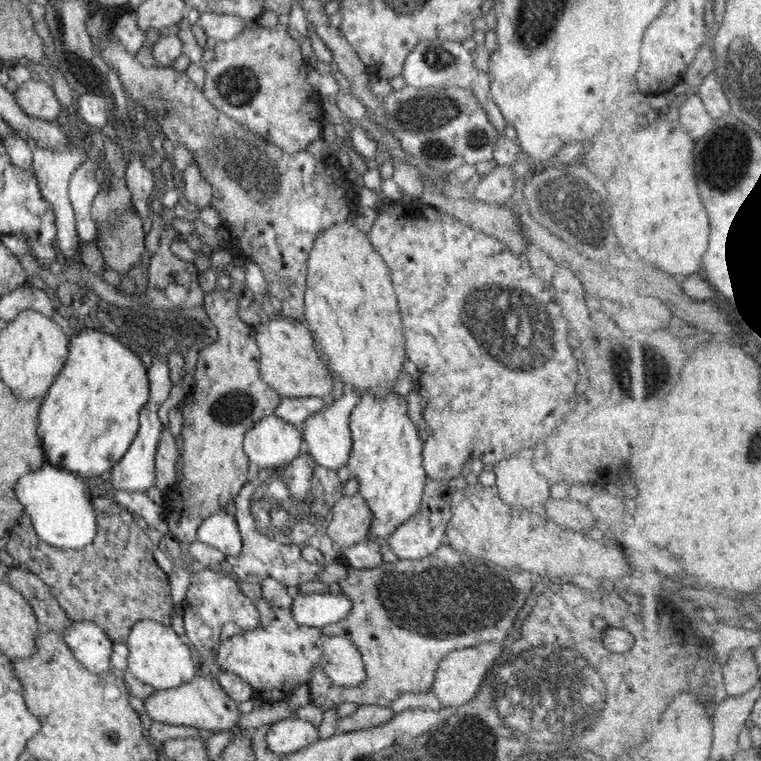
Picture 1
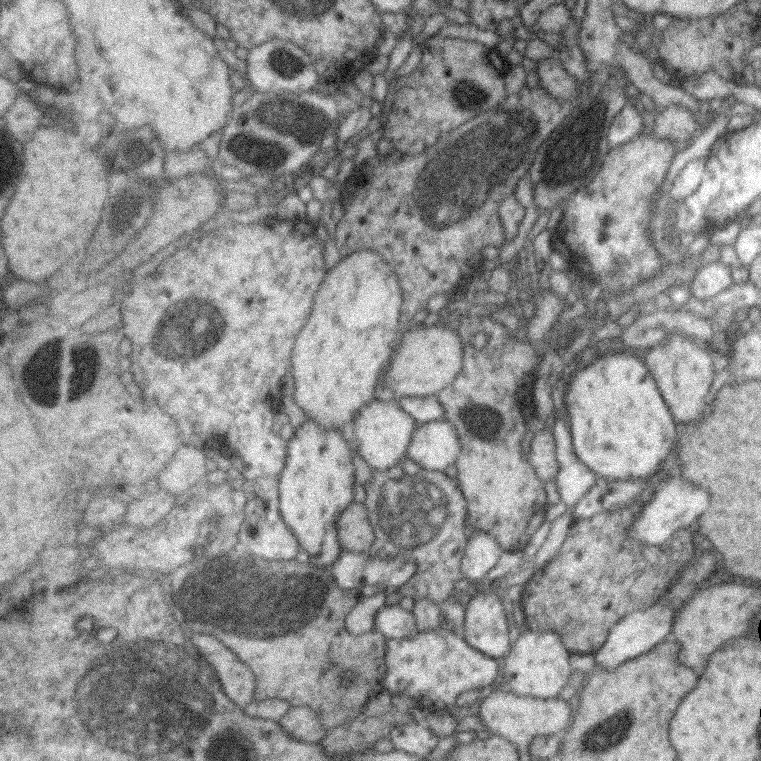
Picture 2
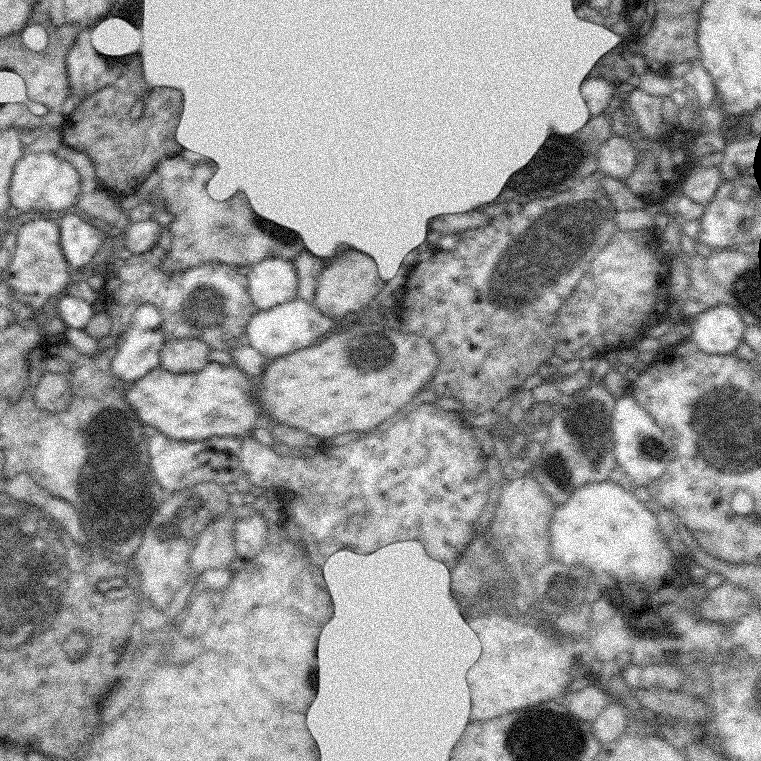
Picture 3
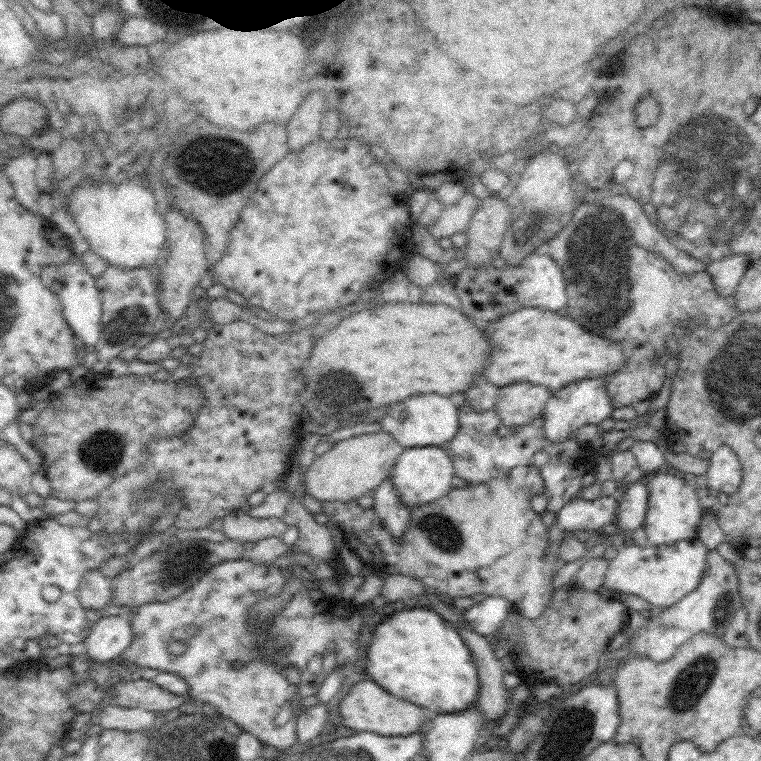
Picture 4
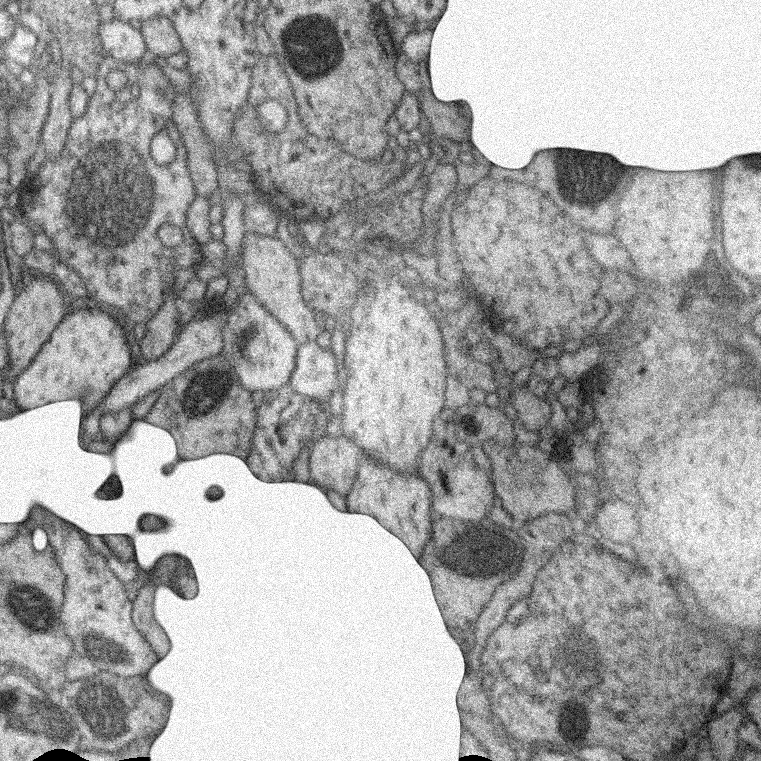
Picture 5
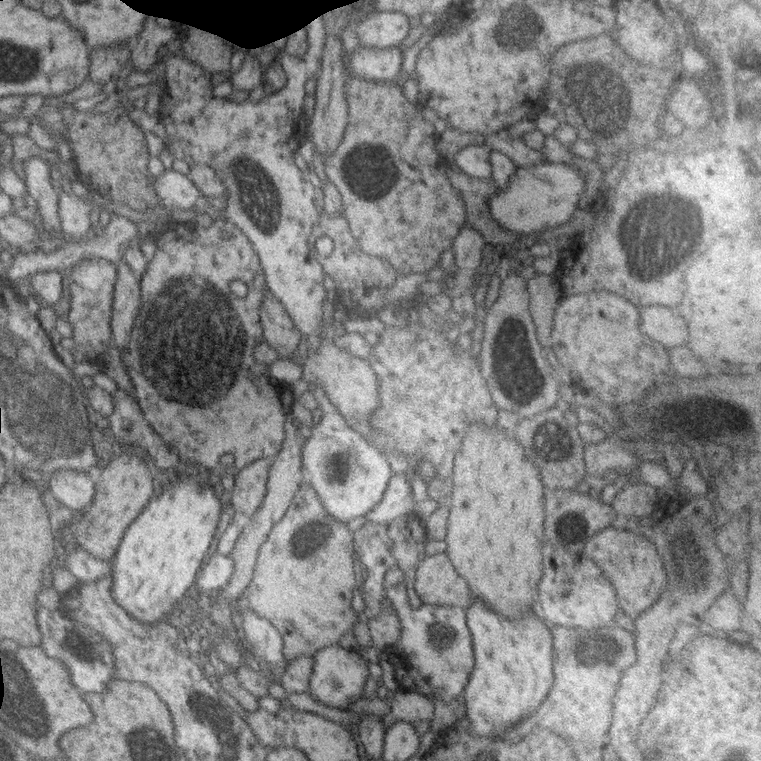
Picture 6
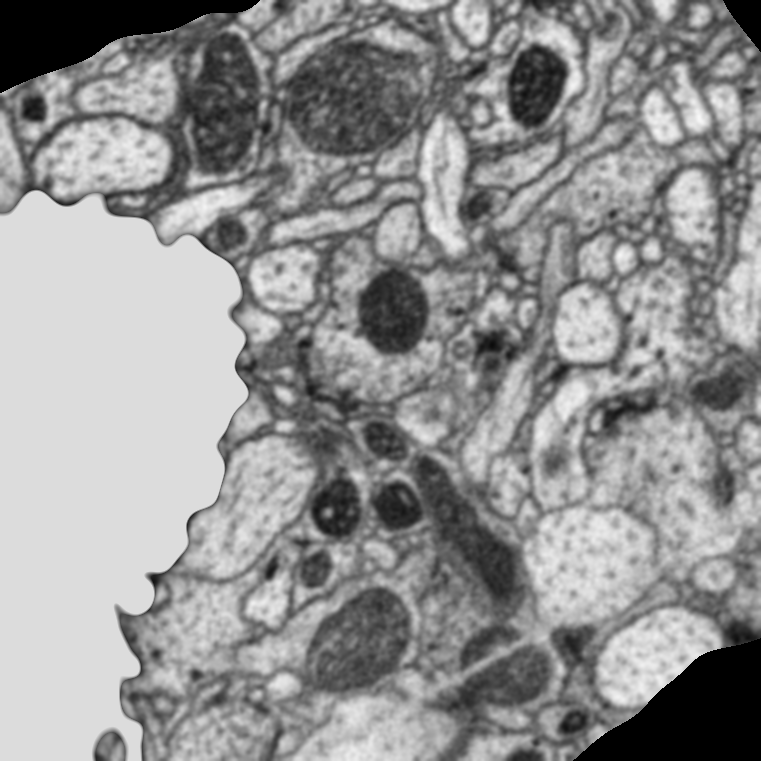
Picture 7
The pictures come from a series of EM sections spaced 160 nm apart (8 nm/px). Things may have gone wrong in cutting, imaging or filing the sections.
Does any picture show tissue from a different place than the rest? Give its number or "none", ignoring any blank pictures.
none

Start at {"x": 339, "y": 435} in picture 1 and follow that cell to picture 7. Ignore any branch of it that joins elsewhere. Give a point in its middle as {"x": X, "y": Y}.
{"x": 245, "y": 320}

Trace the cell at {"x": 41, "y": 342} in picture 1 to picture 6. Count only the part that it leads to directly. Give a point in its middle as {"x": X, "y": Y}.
{"x": 123, "y": 488}

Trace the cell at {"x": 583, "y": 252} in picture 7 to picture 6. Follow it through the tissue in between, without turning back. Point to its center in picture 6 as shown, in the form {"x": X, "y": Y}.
{"x": 476, "y": 193}

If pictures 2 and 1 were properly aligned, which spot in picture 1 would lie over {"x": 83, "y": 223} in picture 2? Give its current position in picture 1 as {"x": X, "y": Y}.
{"x": 622, "y": 224}

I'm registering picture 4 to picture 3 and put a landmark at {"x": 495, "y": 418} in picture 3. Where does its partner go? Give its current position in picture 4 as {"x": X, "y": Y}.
{"x": 213, "y": 319}

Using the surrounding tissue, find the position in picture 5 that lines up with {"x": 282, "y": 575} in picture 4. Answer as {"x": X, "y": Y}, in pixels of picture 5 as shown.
{"x": 179, "y": 216}

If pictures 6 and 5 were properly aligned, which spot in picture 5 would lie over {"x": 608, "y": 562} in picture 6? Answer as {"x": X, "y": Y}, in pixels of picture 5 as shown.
{"x": 497, "y": 468}

